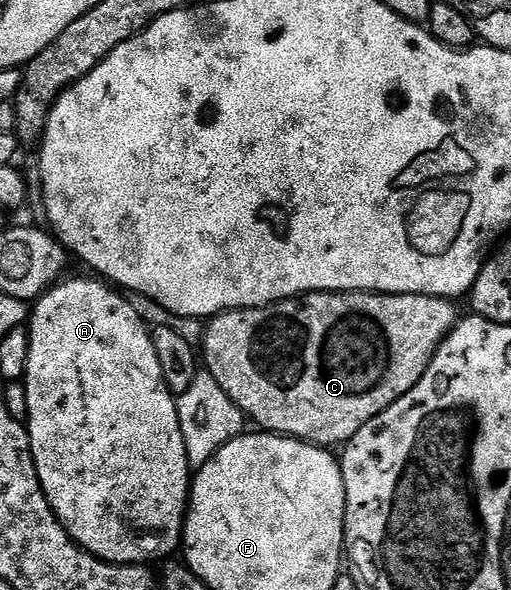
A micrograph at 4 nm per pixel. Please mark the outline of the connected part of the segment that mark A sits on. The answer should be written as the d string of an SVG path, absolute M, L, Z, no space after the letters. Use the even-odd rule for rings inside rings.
M67 278L65 281L55 283L41 299L33 304L29 312L30 351L26 362L24 384L26 383L26 415L30 418L30 423L28 422L30 455L34 459L34 468L48 505L62 522L63 529L83 551L89 551L106 563L146 565L149 564L149 559L165 560L170 557L165 555L170 555L173 551L175 554L179 550L182 542L182 526L186 524L186 508L190 501L192 464L186 455L186 442L180 429L178 401L168 389L164 381L164 373L160 373L160 361L156 357L151 332L148 327L146 331L137 309L125 299L127 298L125 294L119 293L113 286L97 278L89 278Z

